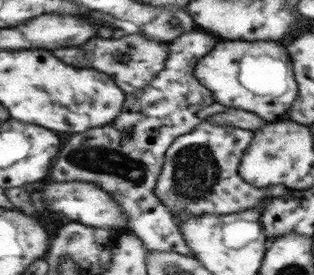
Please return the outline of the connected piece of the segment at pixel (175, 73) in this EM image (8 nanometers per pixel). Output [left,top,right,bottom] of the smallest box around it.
[51,28,226,257]

